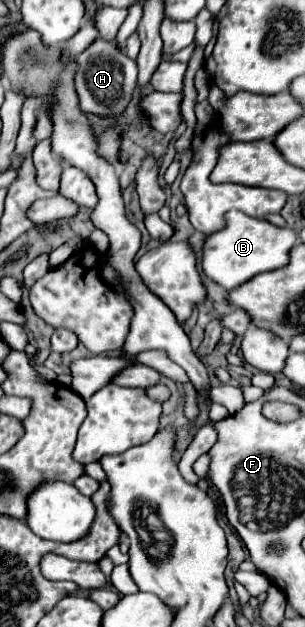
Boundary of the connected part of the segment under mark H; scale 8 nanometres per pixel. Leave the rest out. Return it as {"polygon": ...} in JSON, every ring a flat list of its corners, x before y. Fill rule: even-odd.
{"polygon":[[97,38,93,44,89,44,89,48,85,48,75,62,77,70,73,80,81,110,101,116,121,114,131,102,131,94,137,86,137,64,131,58,127,58,115,42,103,38]]}

